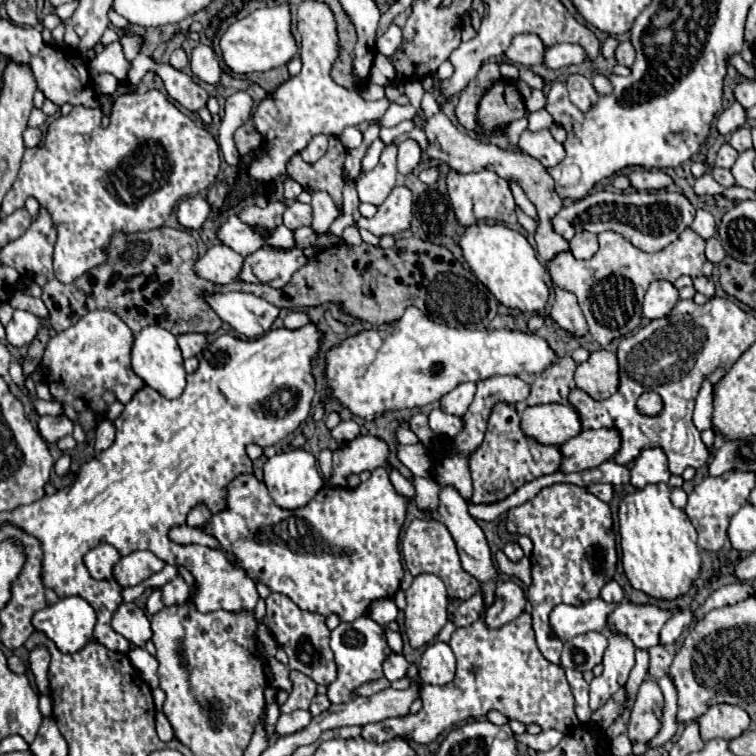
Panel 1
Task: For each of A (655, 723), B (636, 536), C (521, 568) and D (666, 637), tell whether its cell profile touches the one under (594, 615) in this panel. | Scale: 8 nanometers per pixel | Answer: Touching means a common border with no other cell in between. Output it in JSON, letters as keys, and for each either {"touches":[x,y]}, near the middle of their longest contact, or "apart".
{"A":"apart","B":"apart","C":"apart","D":"apart"}

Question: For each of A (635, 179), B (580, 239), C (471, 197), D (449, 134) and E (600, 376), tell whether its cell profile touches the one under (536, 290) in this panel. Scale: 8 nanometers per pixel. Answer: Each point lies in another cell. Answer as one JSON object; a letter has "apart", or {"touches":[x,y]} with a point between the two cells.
{"A":"apart","B":"apart","C":{"touches":[475,222]},"D":{"touches":[538,257]},"E":"apart"}

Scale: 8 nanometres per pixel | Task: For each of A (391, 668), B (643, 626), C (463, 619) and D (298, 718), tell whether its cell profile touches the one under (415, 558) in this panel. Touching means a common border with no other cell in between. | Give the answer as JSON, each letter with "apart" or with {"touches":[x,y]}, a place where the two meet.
{"A":"apart","B":"apart","C":{"touches":[469,598]},"D":"apart"}

